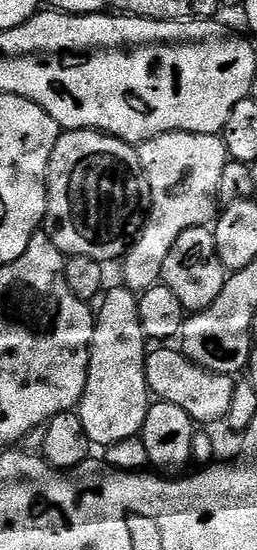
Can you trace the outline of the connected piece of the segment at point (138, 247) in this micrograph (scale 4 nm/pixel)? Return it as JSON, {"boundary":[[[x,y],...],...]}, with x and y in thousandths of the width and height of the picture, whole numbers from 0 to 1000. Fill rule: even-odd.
{"boundary":[[[626,242],[607,253],[576,253],[533,265],[545,296],[576,318],[584,342],[584,376],[568,405],[549,424],[521,433],[482,462],[475,504],[486,524],[525,529],[584,525],[630,509],[638,471],[654,471],[654,456],[669,456],[669,442],[716,427],[747,413],[813,411],[837,400],[852,378],[848,342],[856,318],[872,318],[872,304],[887,291],[879,258],[860,247],[829,242]]]}

